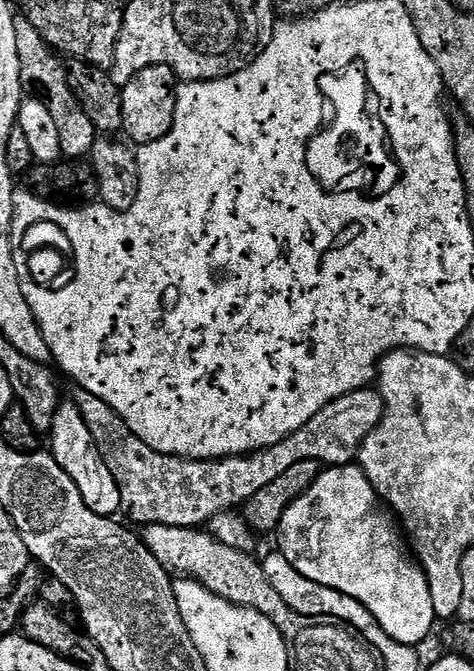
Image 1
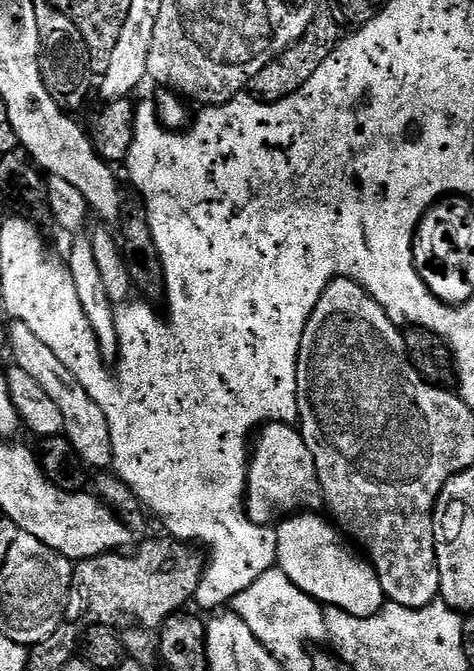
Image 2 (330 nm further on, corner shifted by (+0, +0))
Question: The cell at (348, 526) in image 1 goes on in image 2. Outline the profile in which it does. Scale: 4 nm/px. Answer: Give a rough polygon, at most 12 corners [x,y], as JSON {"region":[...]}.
{"region":[[293,514],[276,563],[324,606],[372,616],[376,569],[331,519]]}

